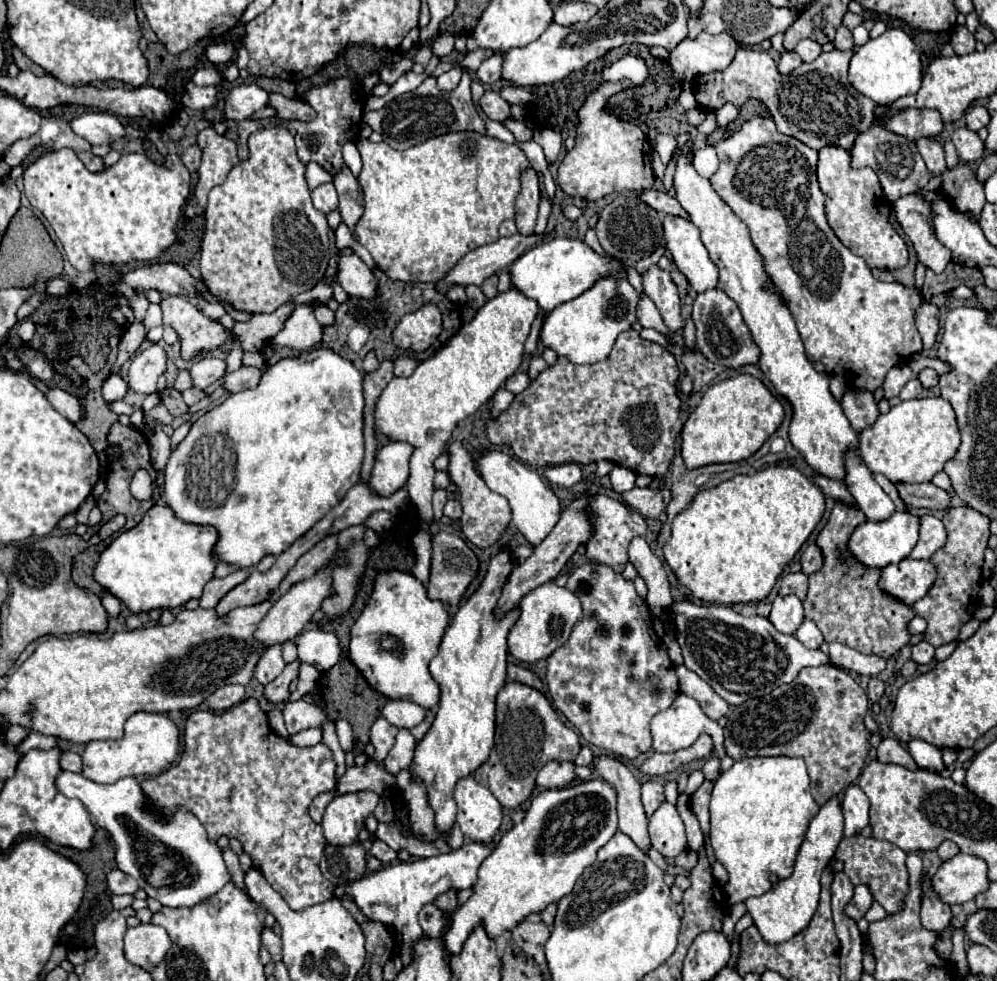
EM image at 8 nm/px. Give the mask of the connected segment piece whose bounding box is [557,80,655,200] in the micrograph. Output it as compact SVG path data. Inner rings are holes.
M603 82L593 94L587 96L579 110L579 126L575 148L567 152L559 164L557 184L567 196L579 196L585 200L599 200L611 192L623 190L647 190L655 184L655 174L651 170L649 144L641 128L621 122L619 118L605 112L607 98L623 88L631 88L631 82Z

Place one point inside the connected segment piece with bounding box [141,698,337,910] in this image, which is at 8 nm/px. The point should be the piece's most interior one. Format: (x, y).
(240, 779)

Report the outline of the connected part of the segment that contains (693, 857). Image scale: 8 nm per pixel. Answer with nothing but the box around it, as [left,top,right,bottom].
[671,850,697,870]

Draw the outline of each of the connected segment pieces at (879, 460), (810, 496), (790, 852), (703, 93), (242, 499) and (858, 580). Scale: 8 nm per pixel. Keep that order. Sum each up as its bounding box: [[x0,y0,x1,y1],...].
[[859,396,959,482],[663,466,825,604],[711,756,819,904],[693,46,877,150],[165,348,363,568],[803,502,915,660]]

